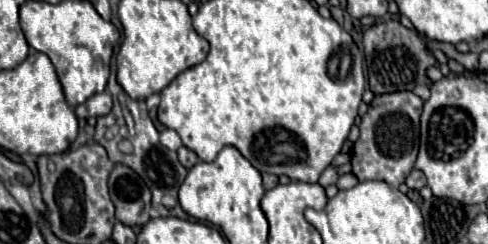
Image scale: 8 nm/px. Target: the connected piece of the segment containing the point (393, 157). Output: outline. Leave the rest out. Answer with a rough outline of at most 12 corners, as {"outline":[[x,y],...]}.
{"outline":[[371,100],[353,146],[359,182],[401,186],[415,166],[423,100]]}

